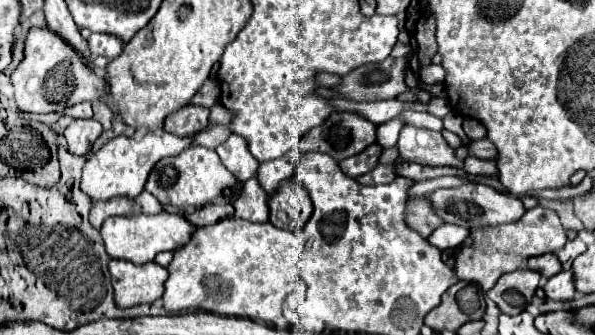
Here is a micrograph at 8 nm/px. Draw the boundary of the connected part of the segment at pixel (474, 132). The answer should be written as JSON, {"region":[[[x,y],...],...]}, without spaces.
{"region":[[[464,117],[463,130],[471,140],[481,139],[487,136],[487,130],[485,126],[477,121],[477,119],[471,119],[471,117]]]}

